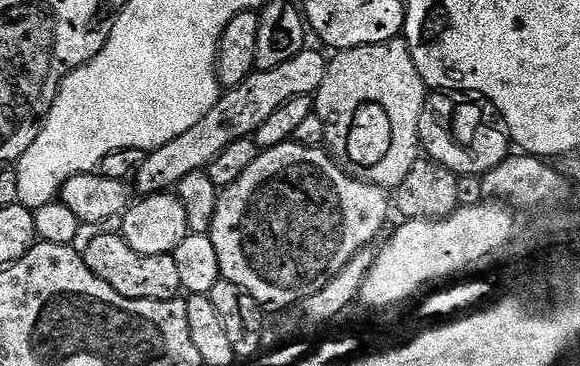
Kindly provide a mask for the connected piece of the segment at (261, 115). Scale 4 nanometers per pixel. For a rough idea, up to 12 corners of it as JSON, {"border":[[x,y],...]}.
{"border":[[301,51],[229,88],[188,133],[147,154],[145,197],[205,171],[292,97],[324,81],[323,52]]}

